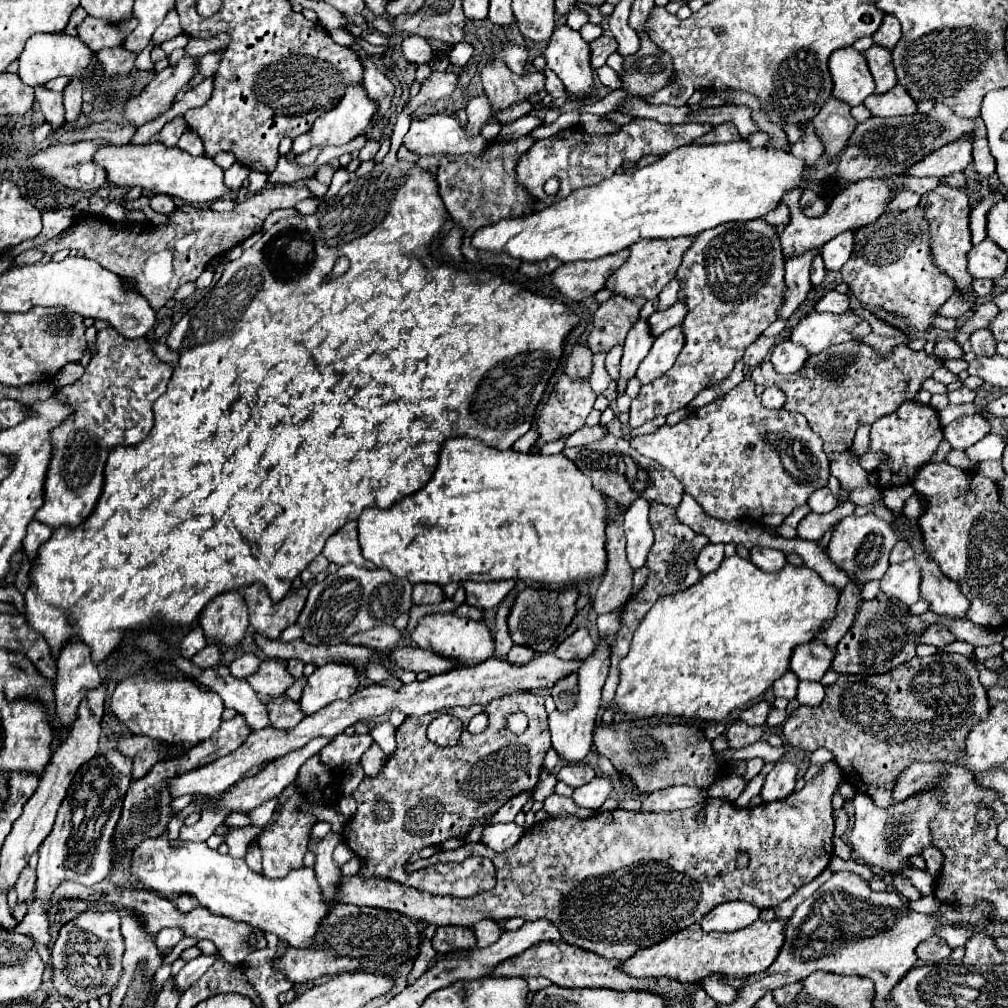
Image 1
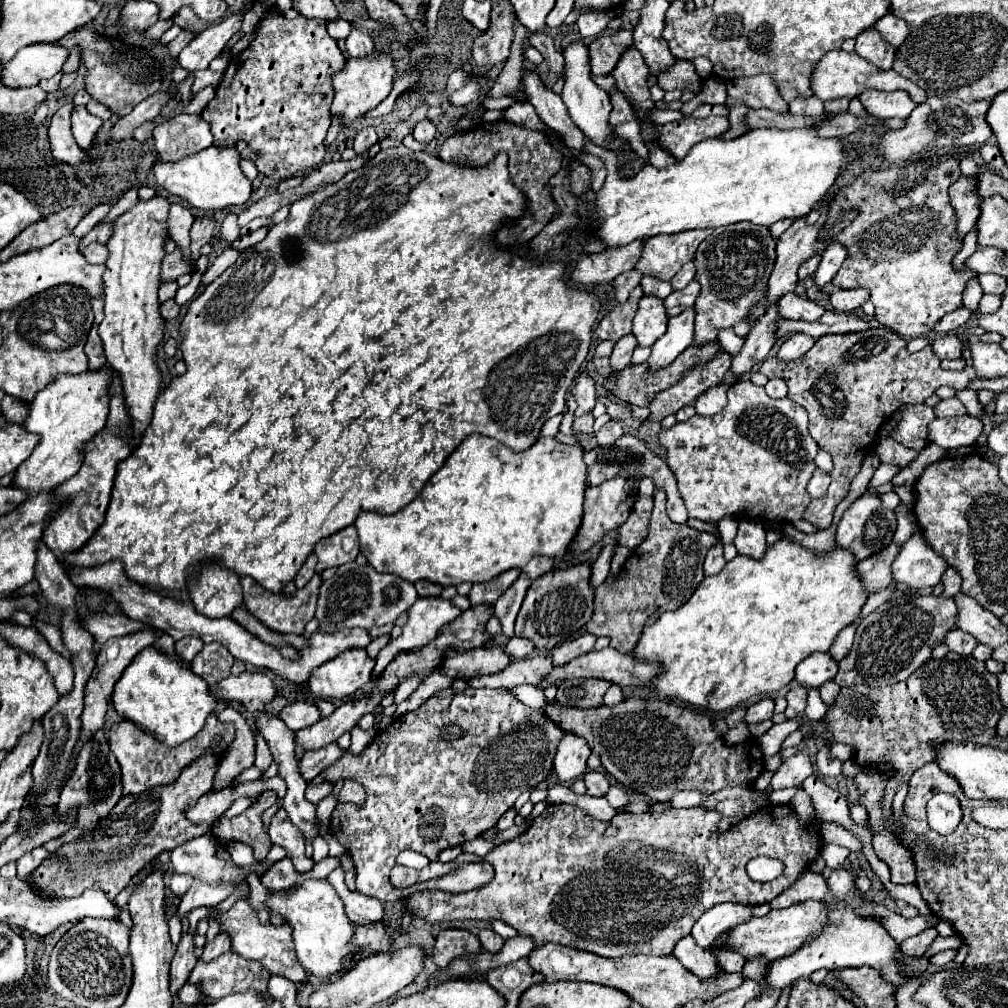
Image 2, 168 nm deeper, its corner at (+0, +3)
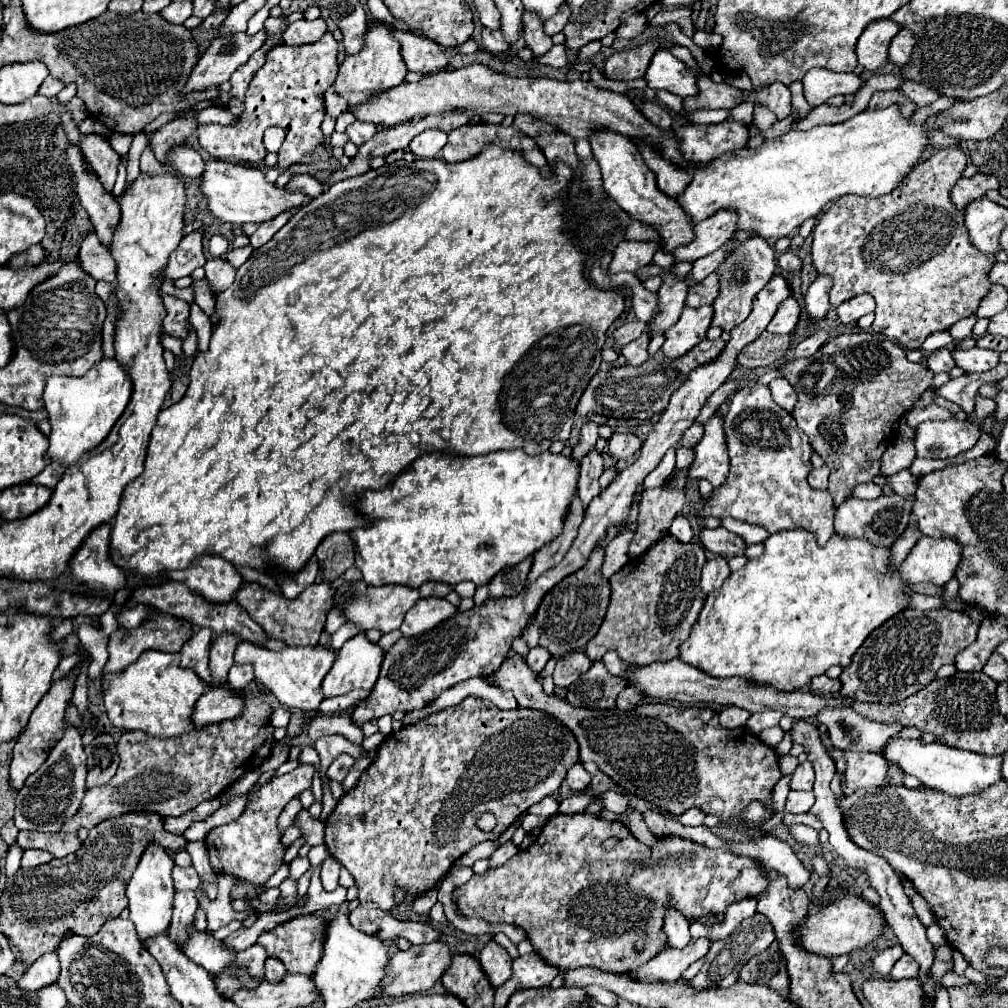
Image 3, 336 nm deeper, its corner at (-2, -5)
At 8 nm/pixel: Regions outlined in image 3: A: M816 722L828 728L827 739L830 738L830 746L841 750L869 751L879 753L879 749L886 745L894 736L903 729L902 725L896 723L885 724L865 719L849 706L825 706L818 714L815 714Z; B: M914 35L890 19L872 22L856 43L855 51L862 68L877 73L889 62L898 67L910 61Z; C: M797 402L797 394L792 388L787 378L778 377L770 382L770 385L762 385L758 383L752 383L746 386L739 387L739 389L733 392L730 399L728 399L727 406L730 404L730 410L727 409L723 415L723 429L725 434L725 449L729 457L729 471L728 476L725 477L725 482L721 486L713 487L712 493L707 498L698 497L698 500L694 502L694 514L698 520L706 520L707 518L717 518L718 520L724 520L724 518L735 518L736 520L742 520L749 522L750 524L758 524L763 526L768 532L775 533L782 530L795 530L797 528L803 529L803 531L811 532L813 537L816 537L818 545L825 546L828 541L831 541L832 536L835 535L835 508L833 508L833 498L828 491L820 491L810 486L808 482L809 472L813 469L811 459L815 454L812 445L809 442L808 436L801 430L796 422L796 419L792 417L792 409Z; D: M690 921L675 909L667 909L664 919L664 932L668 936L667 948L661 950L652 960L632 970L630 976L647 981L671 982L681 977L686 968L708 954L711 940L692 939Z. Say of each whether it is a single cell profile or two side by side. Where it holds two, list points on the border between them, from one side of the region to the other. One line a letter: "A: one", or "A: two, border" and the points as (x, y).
A: one
B: two, border (901, 29), (889, 41), (889, 61)
C: two, border (769, 385), (768, 389), (771, 397), (790, 413)
D: two, border (693, 939), (684, 947), (667, 947)

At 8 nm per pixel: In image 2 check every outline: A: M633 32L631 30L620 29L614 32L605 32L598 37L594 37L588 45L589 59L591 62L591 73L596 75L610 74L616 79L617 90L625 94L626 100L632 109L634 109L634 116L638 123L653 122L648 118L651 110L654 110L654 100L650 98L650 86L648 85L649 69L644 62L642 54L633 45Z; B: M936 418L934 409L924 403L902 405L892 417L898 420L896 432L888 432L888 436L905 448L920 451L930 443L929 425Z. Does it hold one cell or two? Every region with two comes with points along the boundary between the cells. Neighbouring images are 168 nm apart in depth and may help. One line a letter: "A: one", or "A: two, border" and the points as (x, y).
A: two, border (633, 45), (619, 57), (611, 72)
B: one

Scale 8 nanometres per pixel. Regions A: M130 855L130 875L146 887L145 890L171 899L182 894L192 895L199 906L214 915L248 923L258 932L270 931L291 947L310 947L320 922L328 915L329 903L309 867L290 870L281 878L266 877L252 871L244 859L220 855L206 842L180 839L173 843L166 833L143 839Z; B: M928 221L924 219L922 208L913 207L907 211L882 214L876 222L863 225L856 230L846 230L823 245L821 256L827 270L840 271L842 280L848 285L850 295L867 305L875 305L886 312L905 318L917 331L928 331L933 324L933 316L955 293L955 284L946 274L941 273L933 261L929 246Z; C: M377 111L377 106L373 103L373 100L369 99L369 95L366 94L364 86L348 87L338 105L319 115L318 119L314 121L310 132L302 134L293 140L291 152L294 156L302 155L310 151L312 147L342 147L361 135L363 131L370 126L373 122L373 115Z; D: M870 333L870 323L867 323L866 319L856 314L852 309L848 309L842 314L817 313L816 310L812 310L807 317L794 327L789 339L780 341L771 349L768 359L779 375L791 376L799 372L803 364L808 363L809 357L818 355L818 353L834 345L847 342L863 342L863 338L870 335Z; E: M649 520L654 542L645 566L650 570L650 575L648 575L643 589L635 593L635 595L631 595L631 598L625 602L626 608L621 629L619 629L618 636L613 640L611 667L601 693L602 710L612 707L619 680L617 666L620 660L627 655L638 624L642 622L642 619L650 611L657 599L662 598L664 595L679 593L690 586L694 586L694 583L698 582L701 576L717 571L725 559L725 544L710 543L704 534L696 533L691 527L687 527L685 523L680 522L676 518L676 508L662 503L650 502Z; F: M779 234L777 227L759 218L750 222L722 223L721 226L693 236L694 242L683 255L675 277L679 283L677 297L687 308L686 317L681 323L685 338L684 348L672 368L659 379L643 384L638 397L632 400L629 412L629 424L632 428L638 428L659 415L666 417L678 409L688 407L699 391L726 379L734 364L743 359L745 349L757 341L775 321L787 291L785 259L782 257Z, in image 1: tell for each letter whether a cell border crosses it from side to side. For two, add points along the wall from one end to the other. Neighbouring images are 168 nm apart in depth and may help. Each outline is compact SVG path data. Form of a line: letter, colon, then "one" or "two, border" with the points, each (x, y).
A: one
B: two, border (855, 230), (852, 252), (841, 266), (840, 271)
C: one
D: two, border (788, 339), (800, 344), (805, 349), (808, 357)
E: two, border (709, 542), (697, 553), (694, 559), (695, 567), (701, 575)
F: one

